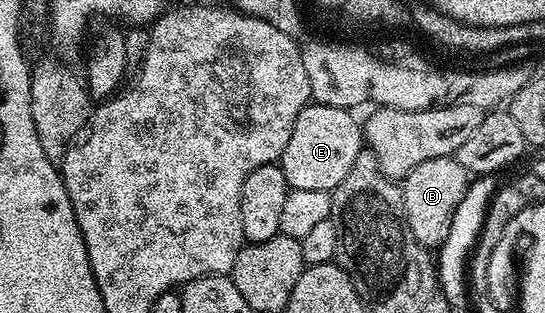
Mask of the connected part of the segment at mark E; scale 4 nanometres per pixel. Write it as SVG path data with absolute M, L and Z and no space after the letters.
M311 103L294 122L289 143L279 165L290 189L334 191L352 169L357 154L363 150L363 130L348 109Z

